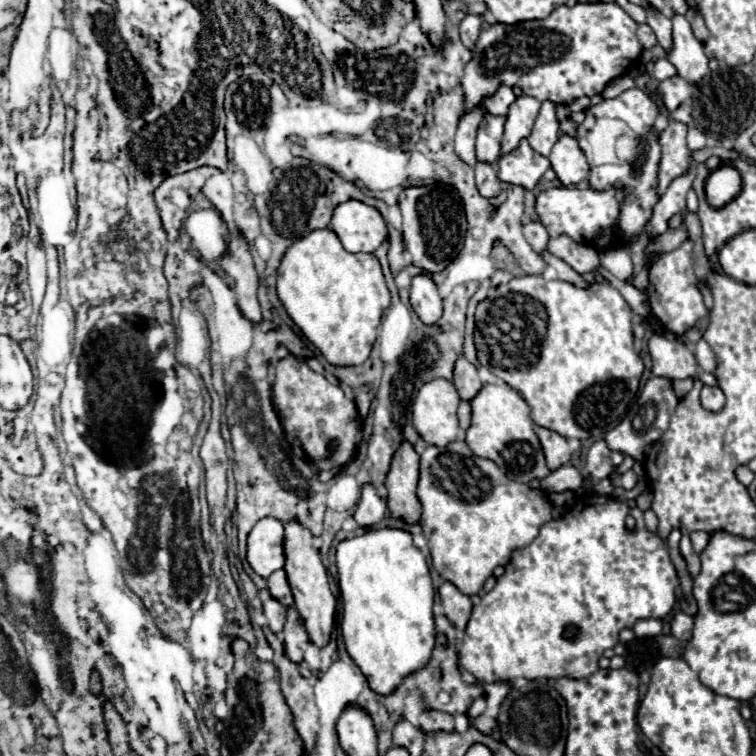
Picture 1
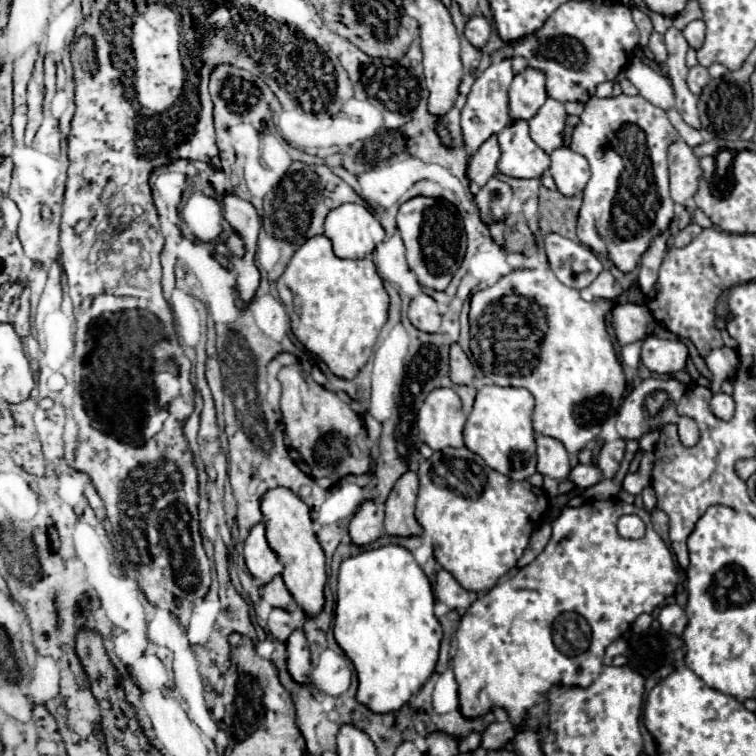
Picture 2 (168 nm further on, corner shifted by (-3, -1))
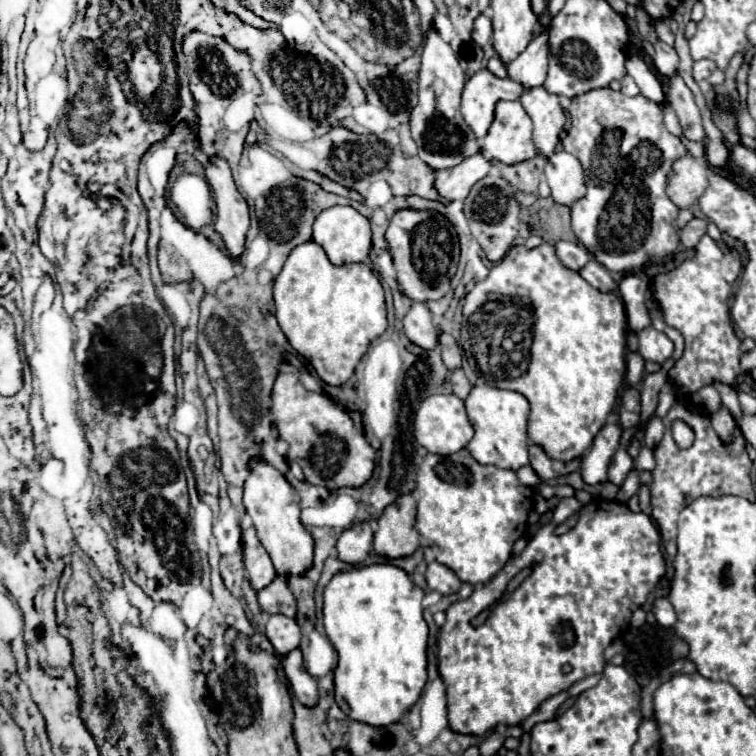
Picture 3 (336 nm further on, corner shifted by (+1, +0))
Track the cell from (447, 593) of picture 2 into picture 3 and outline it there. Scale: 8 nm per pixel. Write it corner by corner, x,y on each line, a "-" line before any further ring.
431,562
427,566
425,578
429,580
429,590
437,590
445,596
455,594
461,588
461,580
457,578
457,574
439,562

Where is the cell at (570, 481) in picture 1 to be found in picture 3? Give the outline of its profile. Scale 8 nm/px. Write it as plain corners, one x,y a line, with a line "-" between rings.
611,422
603,424
603,428
597,432
591,452
583,456
583,464
581,464
581,476
587,484
595,486
607,482
607,466
611,456
621,444
621,432
623,428

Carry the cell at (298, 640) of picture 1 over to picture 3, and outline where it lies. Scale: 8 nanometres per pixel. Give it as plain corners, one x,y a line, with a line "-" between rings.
301,650
289,652
283,660
283,668
285,668
285,674
289,678
295,698
307,708
317,706
317,684
315,684
315,678
303,666

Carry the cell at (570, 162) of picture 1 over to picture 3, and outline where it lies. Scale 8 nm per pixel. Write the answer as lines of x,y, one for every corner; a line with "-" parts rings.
563,150
553,152
545,166
547,184
551,188
551,196
557,204
571,206
587,194
585,174
579,160

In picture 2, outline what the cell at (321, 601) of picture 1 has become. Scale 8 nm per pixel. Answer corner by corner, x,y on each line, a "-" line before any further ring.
271,489
267,497
261,501
263,515
267,517
267,541
277,555
277,559
283,563
283,581
287,589
291,591
297,605
309,615
317,617
325,607
325,583
327,583
327,571
325,571
325,553
315,537
313,521
307,505
295,497
289,489

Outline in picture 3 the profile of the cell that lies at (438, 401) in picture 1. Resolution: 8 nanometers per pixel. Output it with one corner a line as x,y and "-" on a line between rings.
435,394
421,402
415,416
415,440
431,454
449,456
465,448
473,438
473,426
465,414
465,404
455,394

